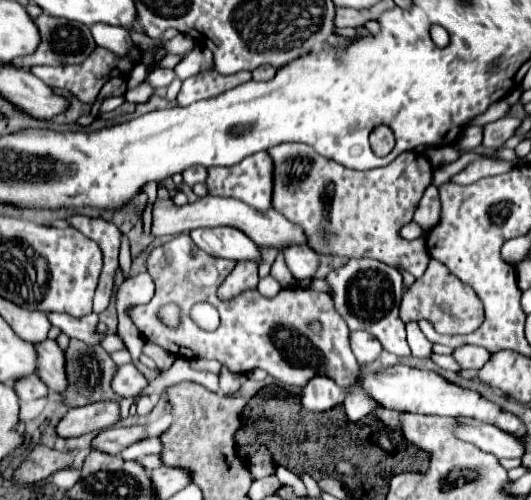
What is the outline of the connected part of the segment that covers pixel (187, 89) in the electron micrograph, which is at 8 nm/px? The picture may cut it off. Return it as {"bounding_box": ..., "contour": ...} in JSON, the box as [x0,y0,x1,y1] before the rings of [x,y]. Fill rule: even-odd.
{"bounding_box":[177,70,251,106],"contour":[[[211,70],[205,74],[197,74],[193,78],[187,78],[181,86],[181,92],[177,96],[177,102],[181,106],[189,106],[197,100],[205,100],[211,96],[217,96],[221,92],[227,92],[243,82],[251,80],[251,72],[239,72],[233,76],[221,76],[219,72]]]}

